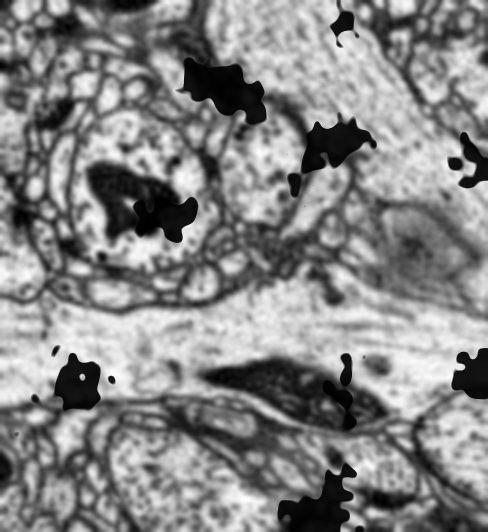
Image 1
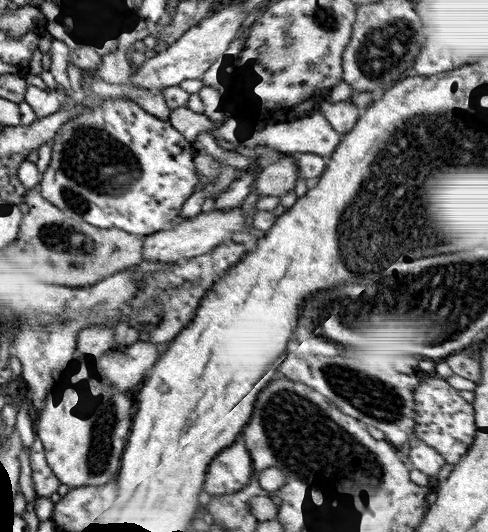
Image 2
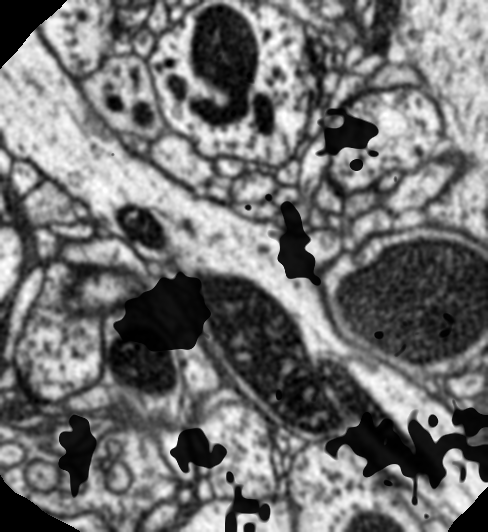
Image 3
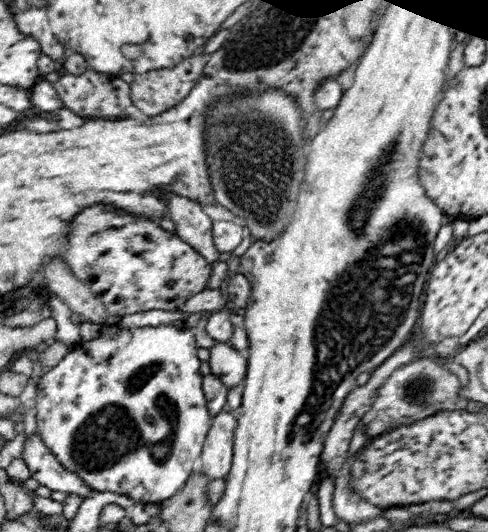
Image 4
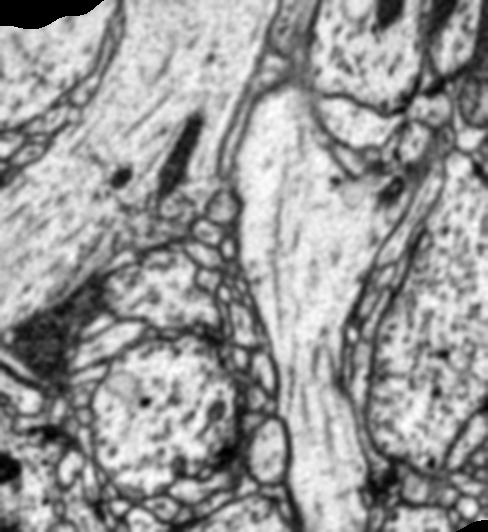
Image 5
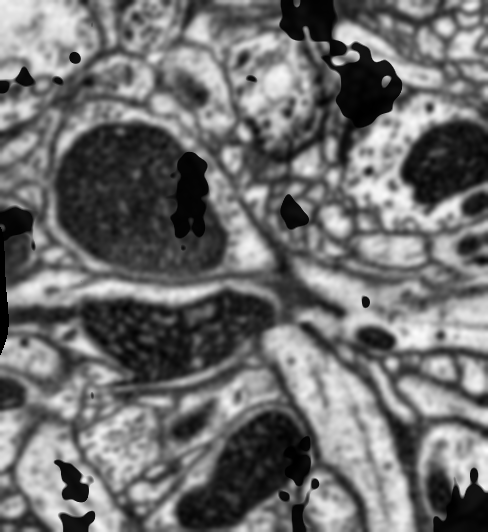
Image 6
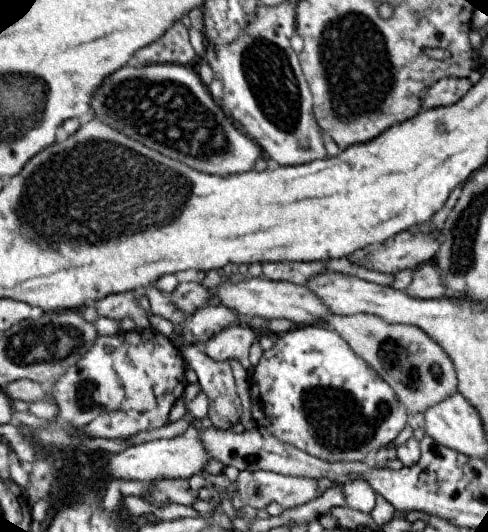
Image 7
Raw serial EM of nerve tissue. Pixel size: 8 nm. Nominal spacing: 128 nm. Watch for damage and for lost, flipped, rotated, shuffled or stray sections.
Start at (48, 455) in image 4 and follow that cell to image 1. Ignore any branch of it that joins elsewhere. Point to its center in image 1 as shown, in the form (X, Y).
(60, 168)

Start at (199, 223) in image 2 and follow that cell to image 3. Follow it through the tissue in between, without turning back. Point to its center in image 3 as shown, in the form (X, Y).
(173, 154)

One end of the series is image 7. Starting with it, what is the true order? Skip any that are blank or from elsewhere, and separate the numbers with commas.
7, 2, 6, 3, 4, 1, 5

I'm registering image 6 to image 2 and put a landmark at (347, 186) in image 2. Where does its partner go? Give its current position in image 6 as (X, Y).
(218, 209)

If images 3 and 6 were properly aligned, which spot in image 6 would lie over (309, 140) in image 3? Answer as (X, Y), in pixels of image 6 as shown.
(334, 156)

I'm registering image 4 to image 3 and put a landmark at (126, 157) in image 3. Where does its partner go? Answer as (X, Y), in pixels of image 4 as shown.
(241, 482)

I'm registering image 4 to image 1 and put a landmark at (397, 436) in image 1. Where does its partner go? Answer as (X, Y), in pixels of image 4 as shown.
(443, 251)

